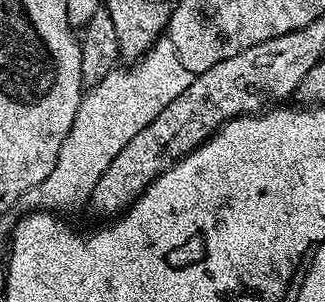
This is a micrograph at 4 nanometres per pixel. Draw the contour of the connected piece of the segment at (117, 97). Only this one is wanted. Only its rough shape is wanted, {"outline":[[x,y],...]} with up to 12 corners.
{"outline":[[169,38],[89,89],[30,210],[85,205],[194,81]]}

